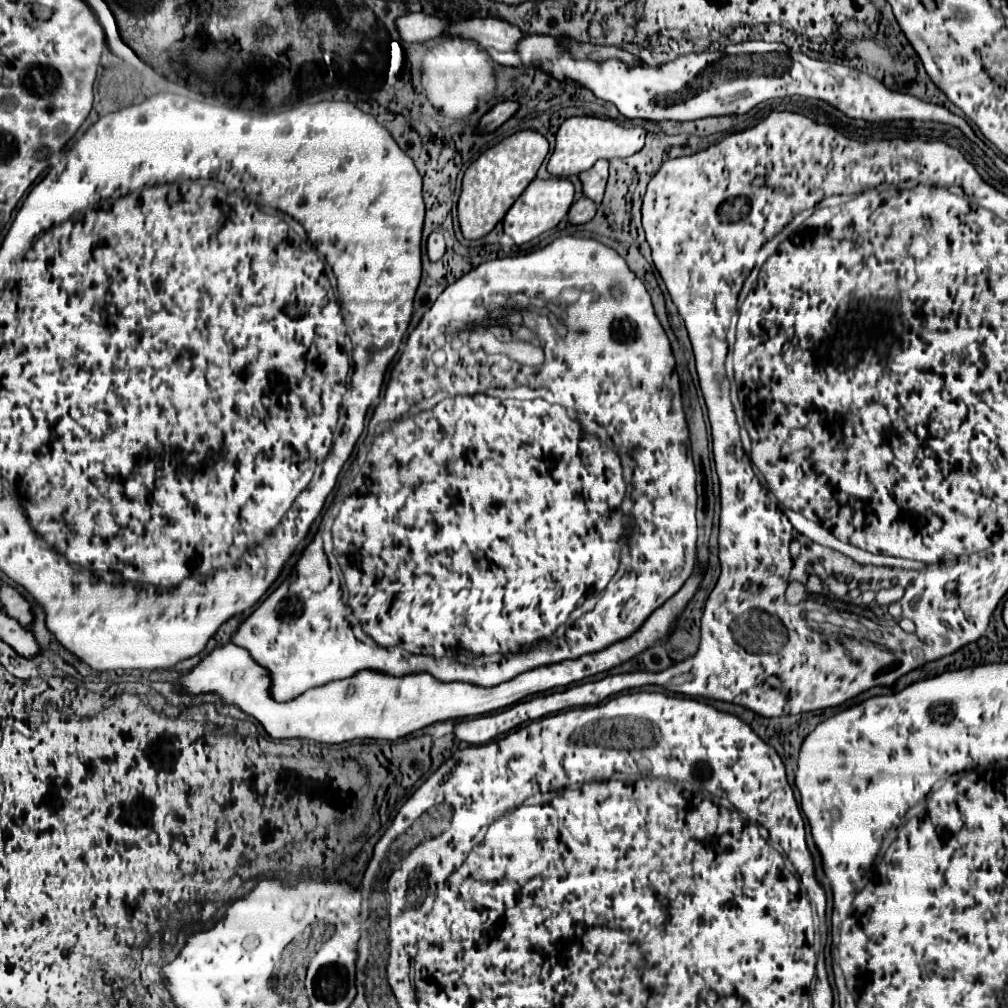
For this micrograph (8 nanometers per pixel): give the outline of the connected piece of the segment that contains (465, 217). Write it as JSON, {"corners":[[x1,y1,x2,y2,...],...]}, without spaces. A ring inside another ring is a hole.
{"corners":[[518,131,494,147,486,149,464,173,462,193,458,199,458,223,466,239,480,239,488,235,506,215,512,203,522,195,528,183,536,177,544,157,548,155,548,141,538,131]]}

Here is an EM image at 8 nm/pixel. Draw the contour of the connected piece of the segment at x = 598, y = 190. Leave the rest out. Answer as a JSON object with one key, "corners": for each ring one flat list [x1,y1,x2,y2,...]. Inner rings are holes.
{"corners":[[600,159,594,163,594,167,590,167,588,171,578,175,582,181,582,189,584,195,588,199,592,199,596,205,600,205,602,195,604,195,604,187,606,187,606,179,608,179,608,161]]}

